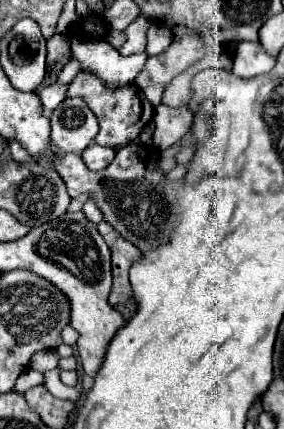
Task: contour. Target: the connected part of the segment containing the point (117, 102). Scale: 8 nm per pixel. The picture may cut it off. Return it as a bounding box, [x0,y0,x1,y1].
[69,72,153,146]

